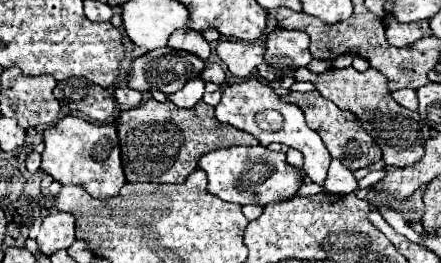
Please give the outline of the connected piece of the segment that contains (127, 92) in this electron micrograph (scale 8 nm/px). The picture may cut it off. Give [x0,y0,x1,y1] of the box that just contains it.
[115,87,143,107]

